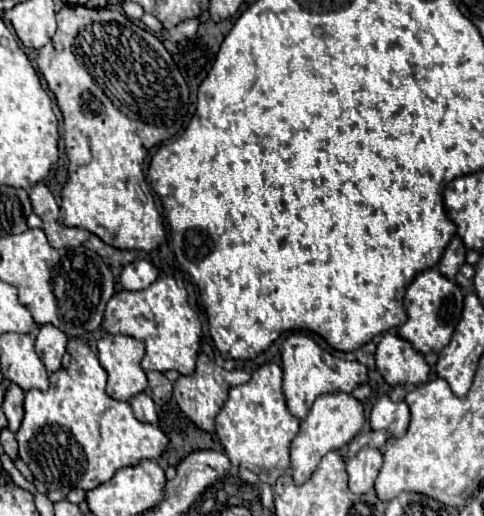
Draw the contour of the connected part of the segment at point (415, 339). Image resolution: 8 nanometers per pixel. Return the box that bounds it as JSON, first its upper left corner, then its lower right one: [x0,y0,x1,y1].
[400,268,464,354]

